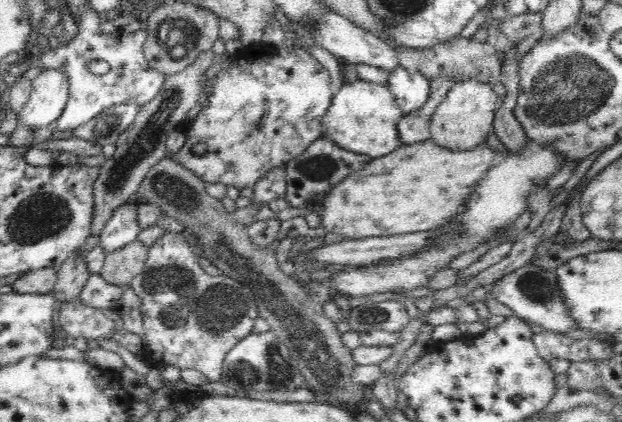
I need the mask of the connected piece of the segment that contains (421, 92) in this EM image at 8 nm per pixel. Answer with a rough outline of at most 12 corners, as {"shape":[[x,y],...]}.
{"shape":[[402,65],[386,83],[404,115],[430,96],[428,78]]}

